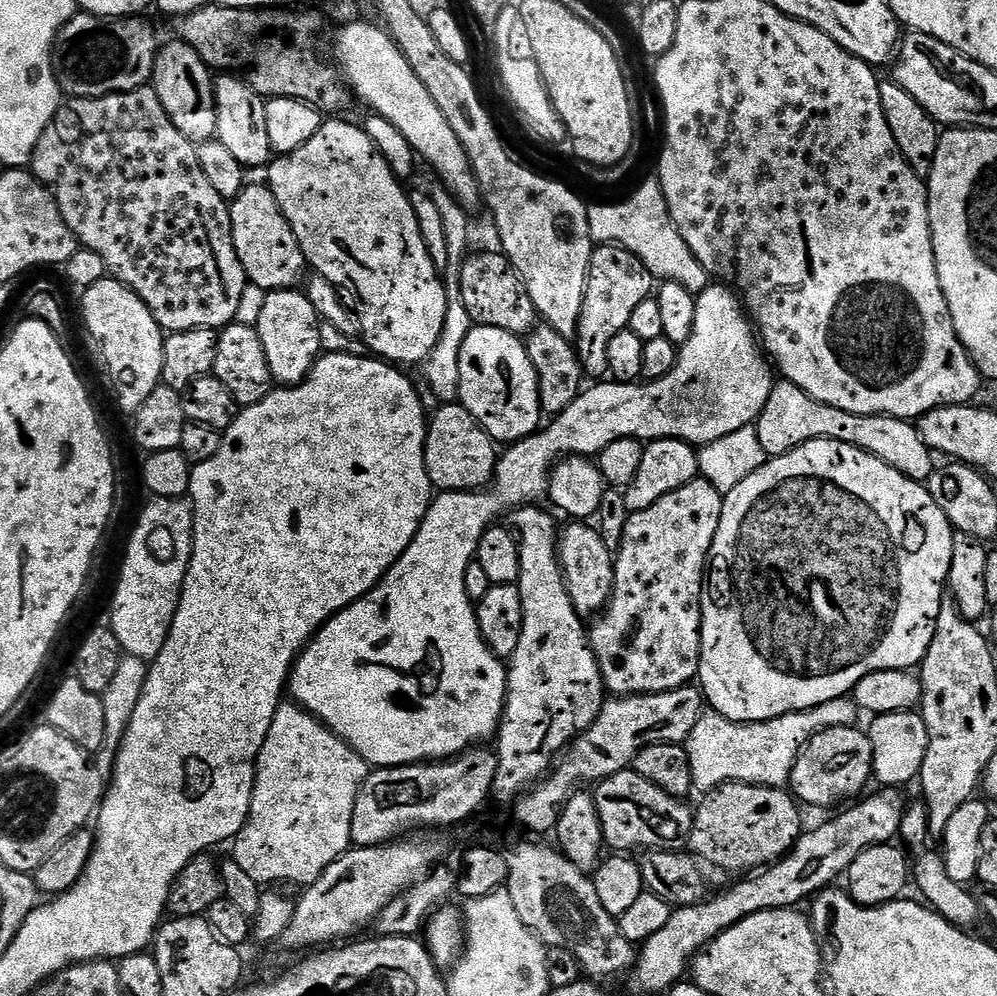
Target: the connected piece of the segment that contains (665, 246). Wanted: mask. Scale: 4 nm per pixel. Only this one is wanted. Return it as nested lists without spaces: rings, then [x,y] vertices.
[[[659,179],[646,181],[633,196],[617,204],[589,203],[588,221],[590,234],[597,245],[616,244],[630,250],[630,254],[634,254],[657,281],[673,280],[694,294],[707,290],[710,283],[708,271],[694,254],[690,254],[690,246],[686,246],[682,234],[678,234],[678,226],[674,226],[670,218]]]

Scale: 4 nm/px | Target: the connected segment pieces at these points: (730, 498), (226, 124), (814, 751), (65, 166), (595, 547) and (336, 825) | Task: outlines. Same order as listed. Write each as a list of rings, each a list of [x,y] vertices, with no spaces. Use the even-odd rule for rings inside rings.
[[[811,440],[790,449],[786,454],[765,459],[764,465],[758,470],[754,470],[754,474],[750,474],[750,478],[742,478],[742,482],[738,482],[738,486],[734,486],[734,490],[730,490],[724,496],[718,530],[714,534],[712,550],[706,565],[704,592],[700,595],[700,670],[698,673],[698,687],[707,707],[711,711],[717,712],[719,716],[724,716],[727,720],[733,720],[739,724],[761,724],[791,712],[801,712],[802,710],[810,710],[814,706],[822,706],[822,702],[830,702],[831,700],[847,697],[856,684],[862,682],[862,678],[866,678],[866,674],[871,672],[877,672],[878,670],[898,670],[902,672],[915,669],[923,664],[926,654],[930,650],[930,642],[934,638],[940,607],[946,598],[946,585],[950,574],[950,558],[953,550],[954,529],[952,523],[946,518],[946,514],[942,514],[942,506],[938,506],[938,502],[934,502],[934,498],[928,493],[927,487],[919,480],[906,478],[898,470],[894,470],[894,466],[886,466],[886,462],[882,462],[877,456],[871,456],[870,453],[864,452],[861,448],[855,448],[849,444],[834,442],[833,440]]]
[[[220,74],[215,77],[212,89],[216,103],[216,135],[215,139],[228,147],[234,158],[242,162],[245,169],[263,169],[273,155],[270,137],[266,131],[265,97],[259,96],[255,90],[236,74]]]
[[[859,727],[823,728],[804,744],[794,762],[790,791],[800,804],[814,803],[827,809],[839,800],[851,801],[865,791],[872,775],[872,743],[868,740],[867,731]]]
[[[145,86],[129,92],[115,92],[109,96],[78,96],[65,99],[60,109],[54,114],[50,126],[46,126],[42,138],[38,138],[30,171],[56,199],[58,210],[66,226],[70,226],[70,230],[76,235],[79,247],[94,250],[94,254],[102,258],[105,273],[111,279],[117,280],[119,284],[125,284],[134,294],[138,294],[138,298],[146,302],[150,314],[154,314],[154,318],[165,333],[185,332],[195,328],[219,330],[235,321],[235,311],[238,310],[243,288],[249,282],[247,274],[242,270],[242,262],[238,262],[238,254],[234,250],[229,201],[220,197],[214,190],[214,186],[210,186],[206,174],[202,174],[202,166],[198,166],[196,144],[187,140],[182,130],[178,130],[178,126],[170,122],[162,102],[158,102],[155,88]]]
[[[584,522],[569,523],[569,528],[559,533],[558,555],[564,585],[572,604],[581,618],[592,618],[608,607],[614,586],[614,552],[602,542],[595,527]]]
[[[282,702],[270,722],[270,734],[266,734],[266,742],[262,742],[262,750],[256,759],[256,781],[252,791],[252,805],[244,829],[240,831],[231,845],[231,859],[248,874],[259,886],[280,886],[276,884],[302,884],[309,886],[323,874],[331,863],[347,852],[352,844],[352,819],[354,818],[354,802],[358,798],[358,790],[362,790],[364,779],[368,777],[370,766],[360,757],[351,746],[342,738],[338,738],[325,726],[322,721],[301,708],[295,702]]]

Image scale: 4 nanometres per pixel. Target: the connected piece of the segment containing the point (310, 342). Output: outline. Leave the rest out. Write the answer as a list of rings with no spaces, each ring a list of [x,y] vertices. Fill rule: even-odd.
[[[280,288],[269,292],[262,305],[262,314],[256,322],[258,338],[262,338],[262,350],[266,350],[266,362],[270,362],[270,374],[280,386],[302,383],[310,374],[321,355],[320,315],[310,306],[310,298],[296,288]]]

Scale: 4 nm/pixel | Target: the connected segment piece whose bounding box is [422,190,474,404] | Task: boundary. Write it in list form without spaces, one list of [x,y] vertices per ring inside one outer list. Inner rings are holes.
[[[446,190],[435,193],[438,211],[442,214],[442,226],[446,229],[446,254],[448,255],[448,269],[443,273],[444,289],[446,290],[446,316],[442,322],[441,334],[428,359],[422,365],[424,371],[423,383],[430,389],[434,398],[440,404],[454,404],[460,399],[460,379],[458,378],[458,358],[462,354],[462,342],[466,342],[466,334],[473,328],[470,314],[466,314],[466,306],[462,302],[460,289],[460,265],[464,257],[469,255],[468,248],[468,216],[469,213],[456,203],[455,198]]]

